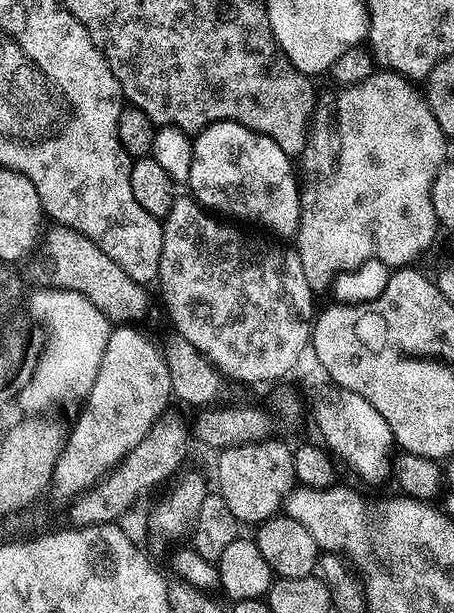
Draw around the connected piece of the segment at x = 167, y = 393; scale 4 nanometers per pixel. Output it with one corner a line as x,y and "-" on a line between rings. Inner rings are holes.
116,326
109,331
106,350
102,350
102,362
98,366
98,378
94,378
94,386
82,401
84,409
72,428
72,433
66,436
59,460
52,475
55,487
69,488
72,494
79,494
85,488
92,488
99,480
119,464
120,459
156,425
157,420
165,415
168,403
173,403
172,375
168,369
168,358
165,349
159,348
144,332
139,332
136,326

